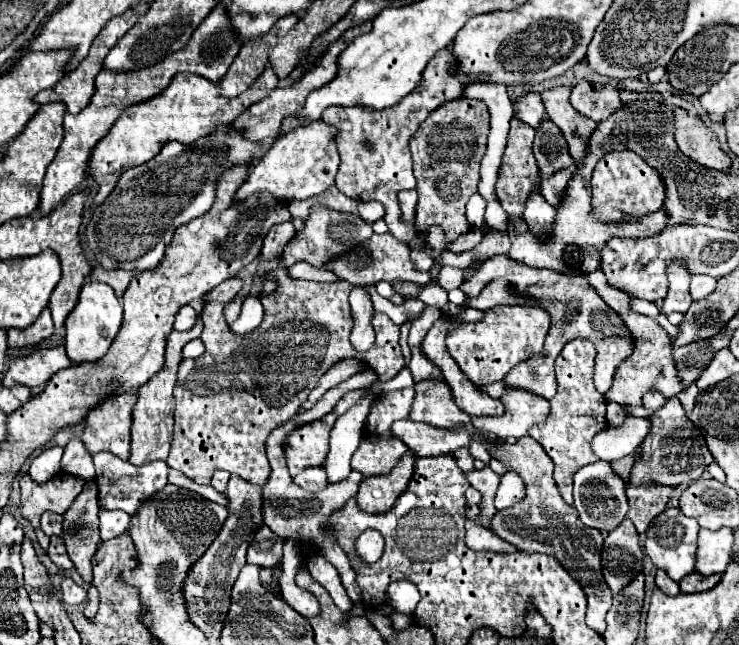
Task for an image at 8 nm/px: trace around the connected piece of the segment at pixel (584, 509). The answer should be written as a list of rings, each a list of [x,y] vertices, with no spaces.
[[[596,461],[584,465],[574,475],[574,507],[586,527],[600,529],[602,533],[612,531],[626,517],[628,501],[624,495],[624,479],[612,469],[610,461]]]

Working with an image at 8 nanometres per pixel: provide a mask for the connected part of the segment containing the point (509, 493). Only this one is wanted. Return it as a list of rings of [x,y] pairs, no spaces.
[[[515,471],[509,472],[509,479],[506,479],[506,486],[499,486],[496,492],[496,499],[494,499],[494,505],[496,509],[506,509],[514,503],[518,503],[522,497],[525,497],[526,490],[524,482],[521,477]]]

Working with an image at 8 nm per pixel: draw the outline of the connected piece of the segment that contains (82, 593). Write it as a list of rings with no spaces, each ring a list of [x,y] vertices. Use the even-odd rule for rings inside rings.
[[[72,579],[62,581],[62,603],[66,607],[76,607],[86,599],[86,589],[76,585]]]

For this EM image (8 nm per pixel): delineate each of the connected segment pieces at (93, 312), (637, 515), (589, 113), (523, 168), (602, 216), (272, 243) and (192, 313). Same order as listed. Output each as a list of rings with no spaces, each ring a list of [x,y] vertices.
[[[88,281],[80,289],[80,297],[72,313],[66,317],[66,353],[72,363],[82,361],[98,361],[108,351],[112,339],[116,337],[122,325],[122,303],[116,297],[114,289],[100,281]]]
[[[646,483],[638,489],[628,491],[628,497],[630,497],[628,515],[640,533],[644,533],[650,521],[666,509],[670,493],[672,493],[672,487],[664,487],[656,483]]]
[[[580,81],[572,89],[570,103],[578,113],[594,121],[604,121],[622,109],[620,93],[612,85],[592,85],[588,81]]]
[[[512,117],[510,121],[510,130],[507,137],[506,151],[502,157],[502,167],[500,167],[500,175],[498,175],[498,185],[496,185],[496,193],[506,209],[508,215],[522,215],[525,204],[530,197],[532,189],[540,187],[540,171],[538,165],[534,161],[532,145],[534,141],[534,129],[530,125],[524,125],[520,119]]]
[[[606,153],[600,163],[596,163],[592,173],[592,205],[594,215],[600,221],[620,221],[624,215],[646,215],[660,209],[664,201],[664,183],[660,175],[646,165],[636,153]]]
[[[286,221],[286,223],[278,223],[274,225],[266,239],[264,239],[264,245],[262,245],[262,253],[258,257],[260,263],[266,263],[266,261],[272,261],[272,259],[278,259],[284,255],[284,247],[294,239],[292,235],[296,233],[292,221]]]
[[[184,305],[184,309],[180,309],[180,313],[176,313],[174,329],[176,331],[190,331],[196,325],[196,319],[198,319],[196,309],[192,309],[192,305]]]

